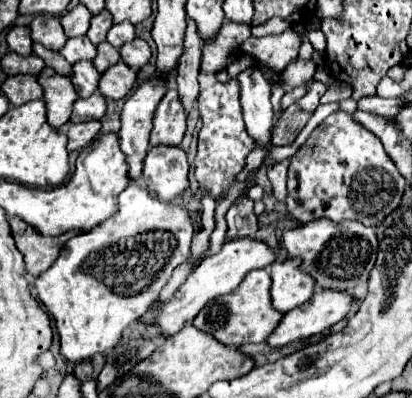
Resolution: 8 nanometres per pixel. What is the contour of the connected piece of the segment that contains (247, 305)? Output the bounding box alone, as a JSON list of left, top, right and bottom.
[193,270,283,346]

